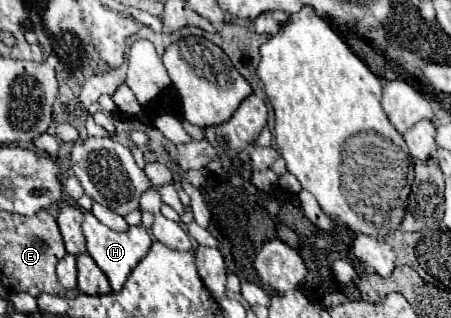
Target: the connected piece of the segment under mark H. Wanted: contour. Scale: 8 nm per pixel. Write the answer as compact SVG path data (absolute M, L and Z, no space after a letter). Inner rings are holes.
M85 212L83 220L83 234L87 240L87 252L95 260L95 264L101 268L101 272L107 276L113 292L119 292L123 284L127 282L131 270L141 262L141 258L149 252L151 248L151 238L143 226L131 226L125 232L115 232L101 224L91 212Z

